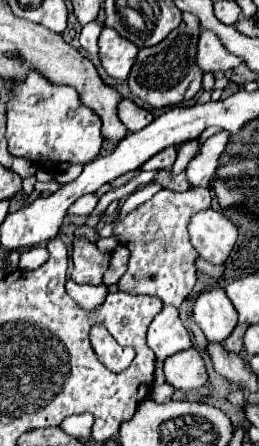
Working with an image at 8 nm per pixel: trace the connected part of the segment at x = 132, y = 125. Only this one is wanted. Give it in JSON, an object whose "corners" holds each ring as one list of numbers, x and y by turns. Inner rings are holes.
{"corners":[[121,100,119,104,119,118,127,126,129,132,137,132,145,128,149,122,153,122,153,114,141,106,137,106,133,100]]}

